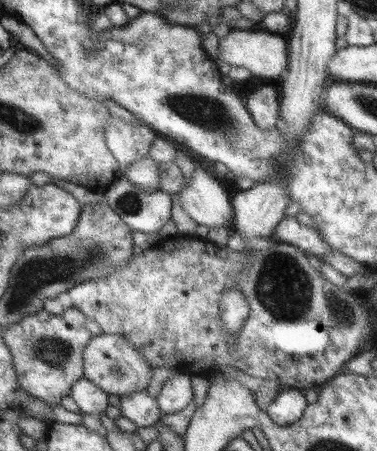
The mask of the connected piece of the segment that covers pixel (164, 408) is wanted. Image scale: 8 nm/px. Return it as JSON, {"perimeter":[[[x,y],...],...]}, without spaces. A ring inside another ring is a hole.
{"perimeter":[[[178,370],[164,380],[161,390],[157,395],[157,405],[161,414],[172,414],[182,410],[189,402],[192,402],[192,387],[190,387],[190,375]]]}

